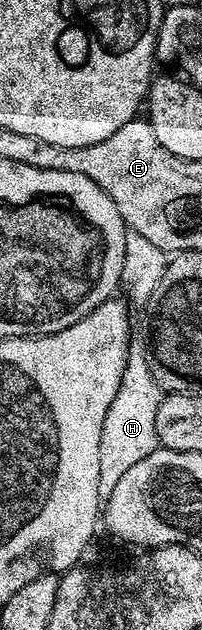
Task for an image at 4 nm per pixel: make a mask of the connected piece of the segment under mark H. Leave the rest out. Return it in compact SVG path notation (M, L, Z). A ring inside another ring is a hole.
M138 342L131 343L124 378L120 380L120 390L116 390L112 406L108 406L108 414L104 418L104 430L100 434L99 497L110 496L112 489L116 487L116 482L120 482L121 476L130 467L136 466L140 458L148 458L148 454L152 454L160 446L156 438L156 410L163 395L156 378L152 378L145 347Z

